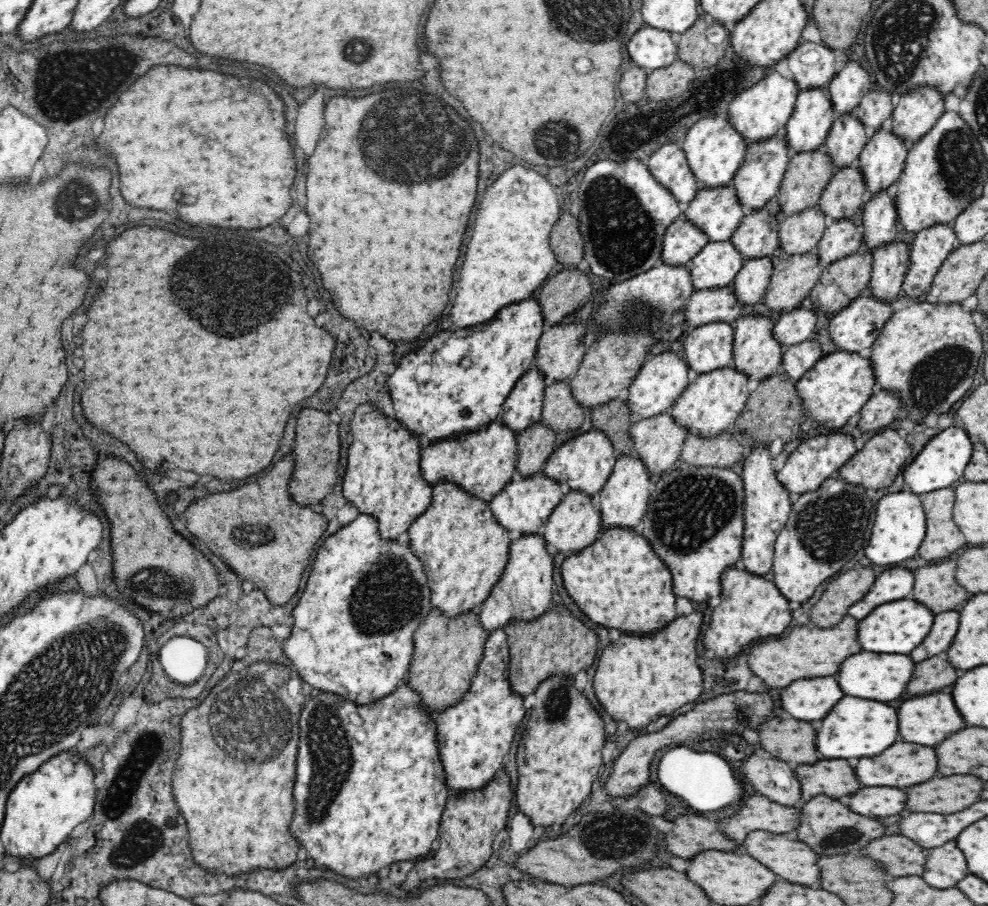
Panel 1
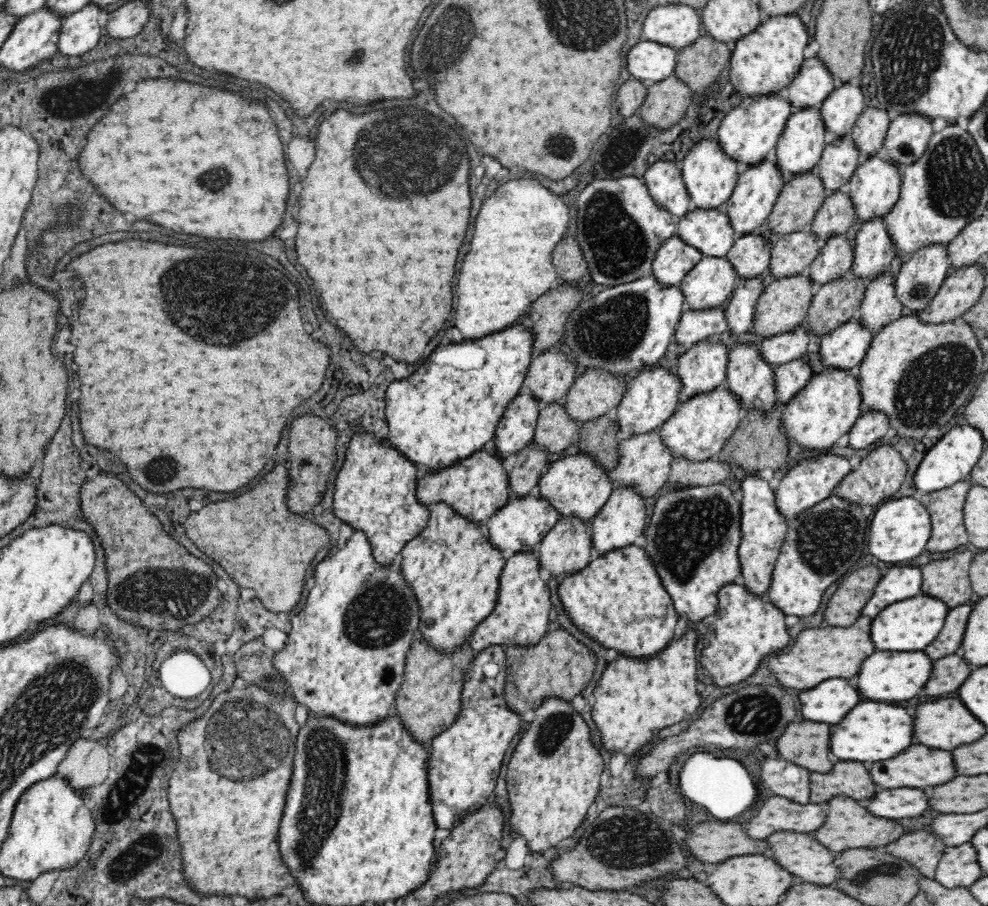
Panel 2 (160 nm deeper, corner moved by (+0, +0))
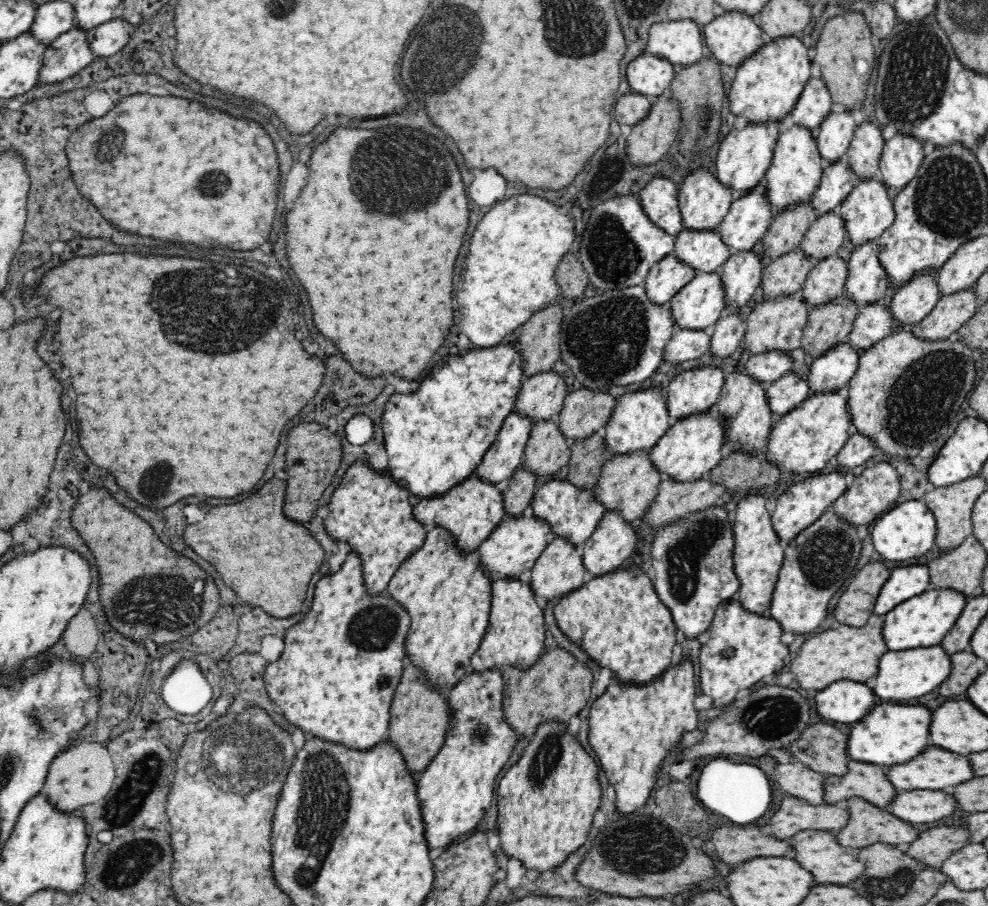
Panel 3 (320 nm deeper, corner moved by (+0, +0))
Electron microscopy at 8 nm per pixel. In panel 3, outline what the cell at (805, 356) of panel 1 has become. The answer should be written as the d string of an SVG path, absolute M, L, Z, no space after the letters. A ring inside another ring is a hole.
M790 371L778 380L772 381L765 389L772 416L776 420L792 410L796 410L803 400L812 396L808 381Z

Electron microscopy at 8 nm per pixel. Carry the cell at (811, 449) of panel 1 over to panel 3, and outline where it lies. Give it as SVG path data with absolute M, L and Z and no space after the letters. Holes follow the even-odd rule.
M836 471L826 475L809 476L804 482L798 482L790 486L776 500L776 509L771 516L772 528L780 537L780 544L786 546L791 540L800 536L801 532L816 522L826 511L830 510L846 491L844 471Z

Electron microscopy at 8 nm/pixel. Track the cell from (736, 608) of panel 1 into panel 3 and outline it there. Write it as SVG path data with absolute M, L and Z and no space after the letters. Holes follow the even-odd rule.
M730 599L716 608L708 632L710 640L702 646L699 654L700 686L702 694L712 698L712 706L721 712L732 702L750 691L764 677L773 677L780 672L788 656L788 647L782 644L782 627L770 616L757 616L747 612L740 601ZM724 652L730 652L724 655Z

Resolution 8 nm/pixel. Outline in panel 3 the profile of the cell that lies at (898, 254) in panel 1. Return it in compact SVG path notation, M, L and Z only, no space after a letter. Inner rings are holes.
M884 303L862 307L853 322L848 343L856 353L862 354L879 340L890 336L892 324L894 324L892 313Z

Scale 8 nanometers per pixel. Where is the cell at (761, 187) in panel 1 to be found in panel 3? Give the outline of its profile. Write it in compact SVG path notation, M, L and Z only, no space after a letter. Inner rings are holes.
M764 182L757 185L752 192L734 198L728 214L716 228L731 255L750 252L772 224Z

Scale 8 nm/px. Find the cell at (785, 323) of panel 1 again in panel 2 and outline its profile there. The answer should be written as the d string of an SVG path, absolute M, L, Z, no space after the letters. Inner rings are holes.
M802 326L796 330L762 340L758 352L764 362L768 363L770 367L776 368L792 359L804 357L806 346L808 346L808 334L806 334L805 326Z

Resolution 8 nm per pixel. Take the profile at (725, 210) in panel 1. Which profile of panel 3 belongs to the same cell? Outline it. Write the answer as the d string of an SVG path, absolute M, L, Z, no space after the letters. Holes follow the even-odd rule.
M680 231L675 237L673 254L692 268L695 275L720 273L731 258L718 231Z

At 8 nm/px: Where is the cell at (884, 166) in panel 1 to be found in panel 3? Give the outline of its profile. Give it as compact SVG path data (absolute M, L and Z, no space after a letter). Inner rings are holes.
M872 179L858 182L850 196L842 202L838 213L844 221L846 238L853 248L878 240L879 236L892 226L895 221L892 198L893 196L889 195L889 191L881 180Z

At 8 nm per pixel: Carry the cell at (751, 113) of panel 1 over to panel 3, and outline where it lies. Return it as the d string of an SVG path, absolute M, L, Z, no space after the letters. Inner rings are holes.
M762 124L762 126L746 126L740 132L734 130L722 139L718 157L713 164L714 176L725 188L730 188L735 197L744 196L752 192L757 184L764 182L768 168L770 168L775 147L778 141L779 124Z

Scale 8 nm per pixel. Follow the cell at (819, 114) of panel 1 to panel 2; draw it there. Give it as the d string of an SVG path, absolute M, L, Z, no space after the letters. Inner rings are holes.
M818 107L802 109L792 113L772 153L772 158L785 182L798 175L816 172L816 168L820 164L820 160L822 160L824 147L828 141L827 130L822 122Z

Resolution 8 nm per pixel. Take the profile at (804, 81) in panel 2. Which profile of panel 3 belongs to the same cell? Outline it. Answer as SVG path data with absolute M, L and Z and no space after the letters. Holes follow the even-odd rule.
M811 78L801 92L798 102L792 109L794 125L799 128L818 130L822 121L835 109L832 95L822 79Z

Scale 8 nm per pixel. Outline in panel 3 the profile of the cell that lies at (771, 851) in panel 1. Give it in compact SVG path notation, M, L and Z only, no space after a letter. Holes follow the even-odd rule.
M808 830L808 832L800 832L792 838L792 846L796 850L796 860L800 862L800 866L804 866L804 870L812 872L818 884L848 884L852 880L856 880L858 876L864 874L866 866L856 858L854 850L844 848L844 845L836 842L836 834L830 830Z

